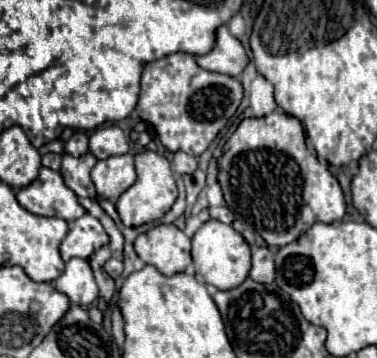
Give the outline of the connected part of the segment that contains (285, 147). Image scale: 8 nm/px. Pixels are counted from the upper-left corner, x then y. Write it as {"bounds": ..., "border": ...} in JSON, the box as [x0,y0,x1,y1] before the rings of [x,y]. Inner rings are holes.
{"bounds":[218,111,346,247],"border":[[[272,111],[266,117],[250,117],[238,125],[238,129],[226,141],[224,155],[218,161],[218,183],[228,207],[238,211],[262,235],[262,239],[274,247],[296,241],[314,223],[340,221],[346,213],[344,193],[336,177],[332,177],[330,171],[318,163],[312,151],[308,151],[300,121],[282,111]]]}

